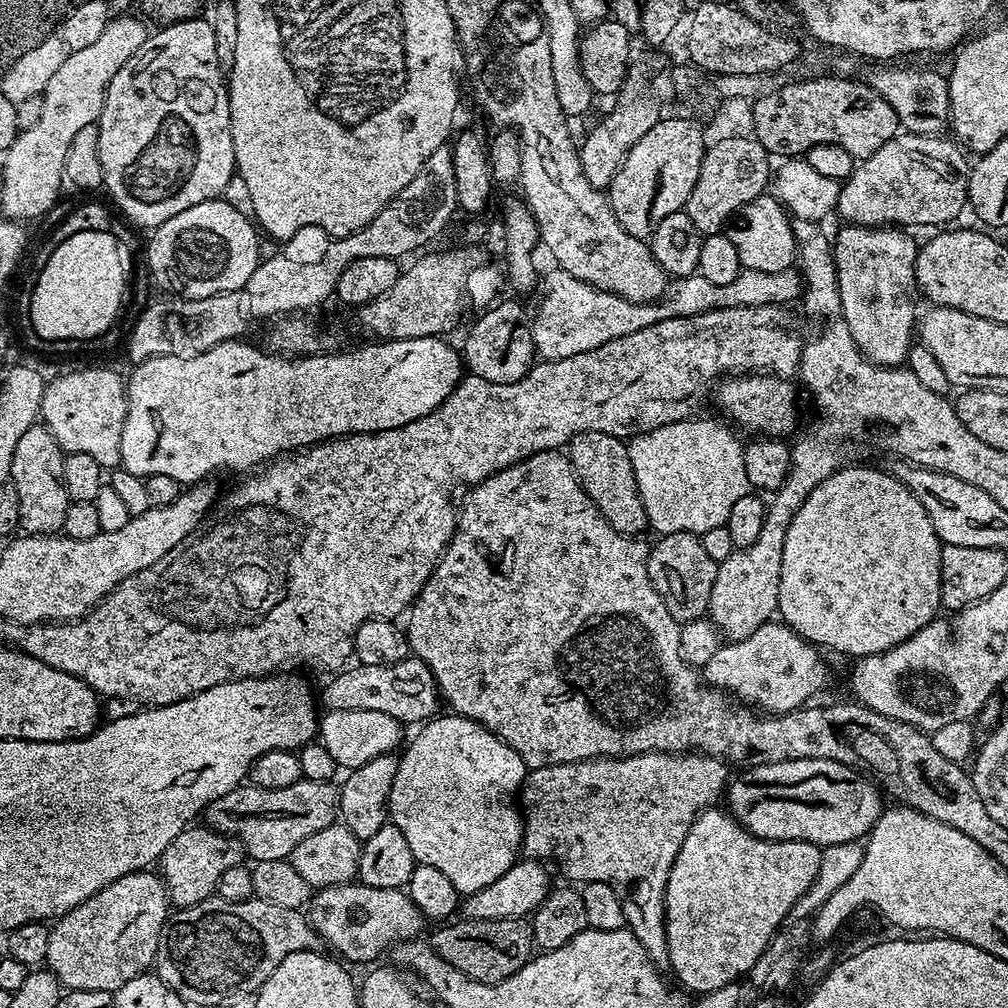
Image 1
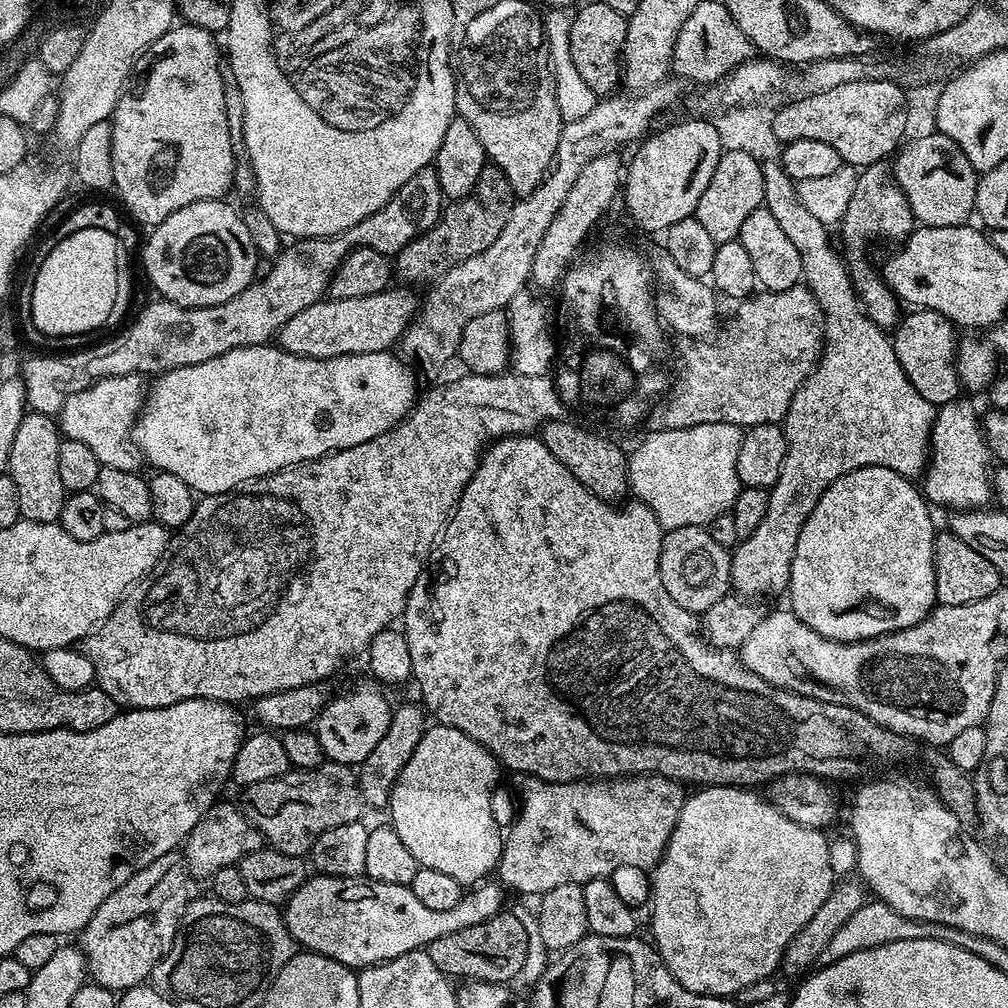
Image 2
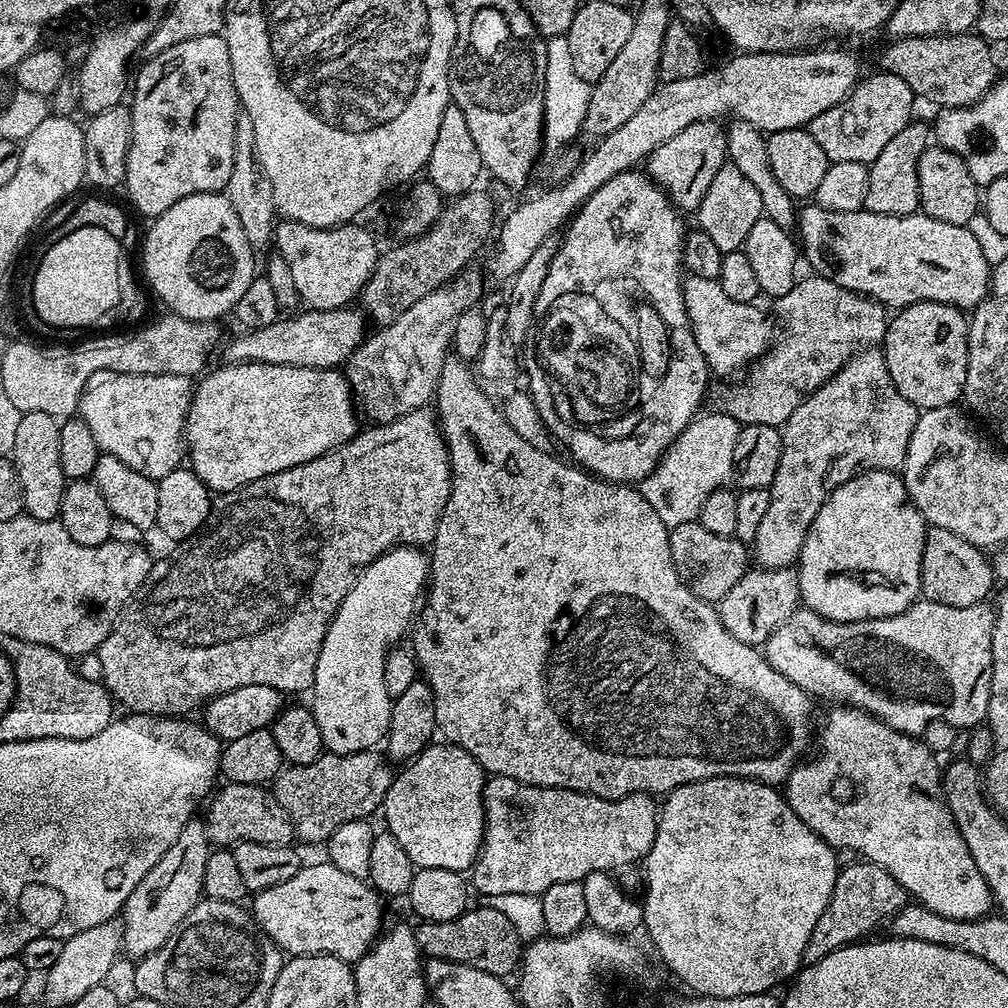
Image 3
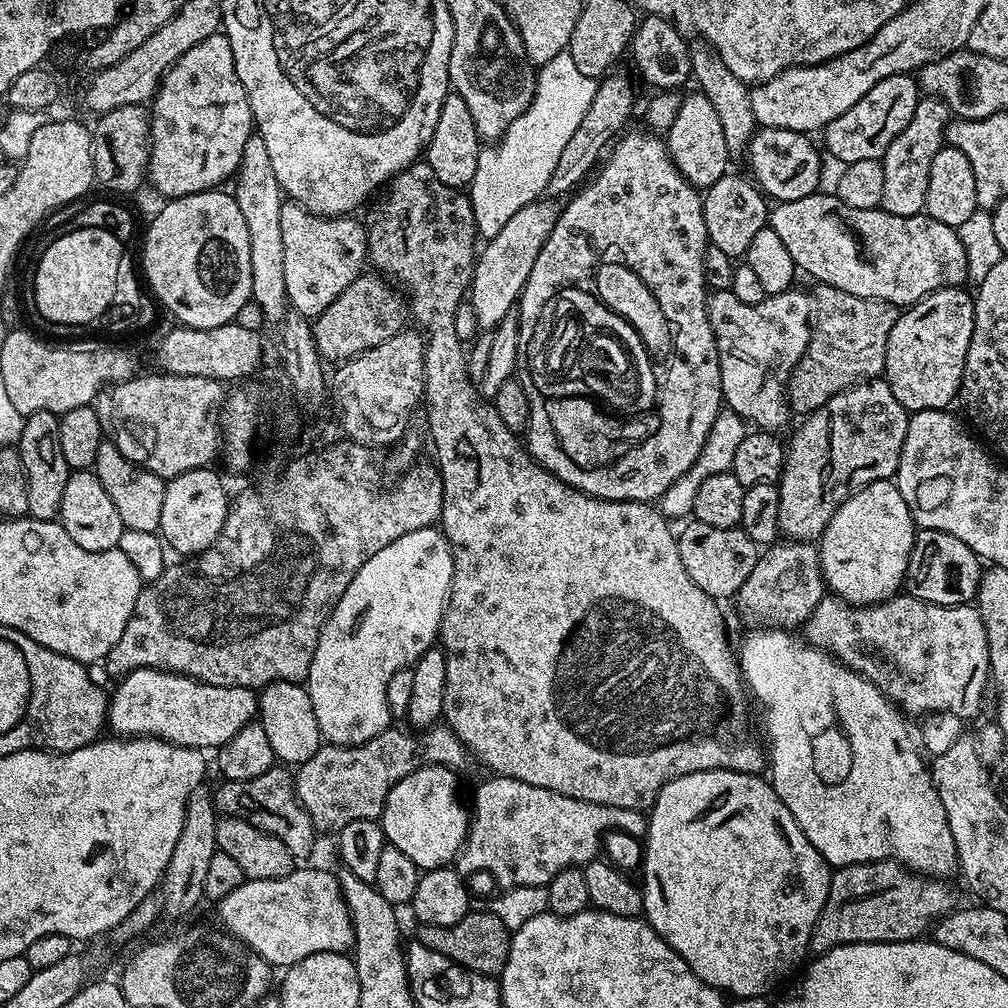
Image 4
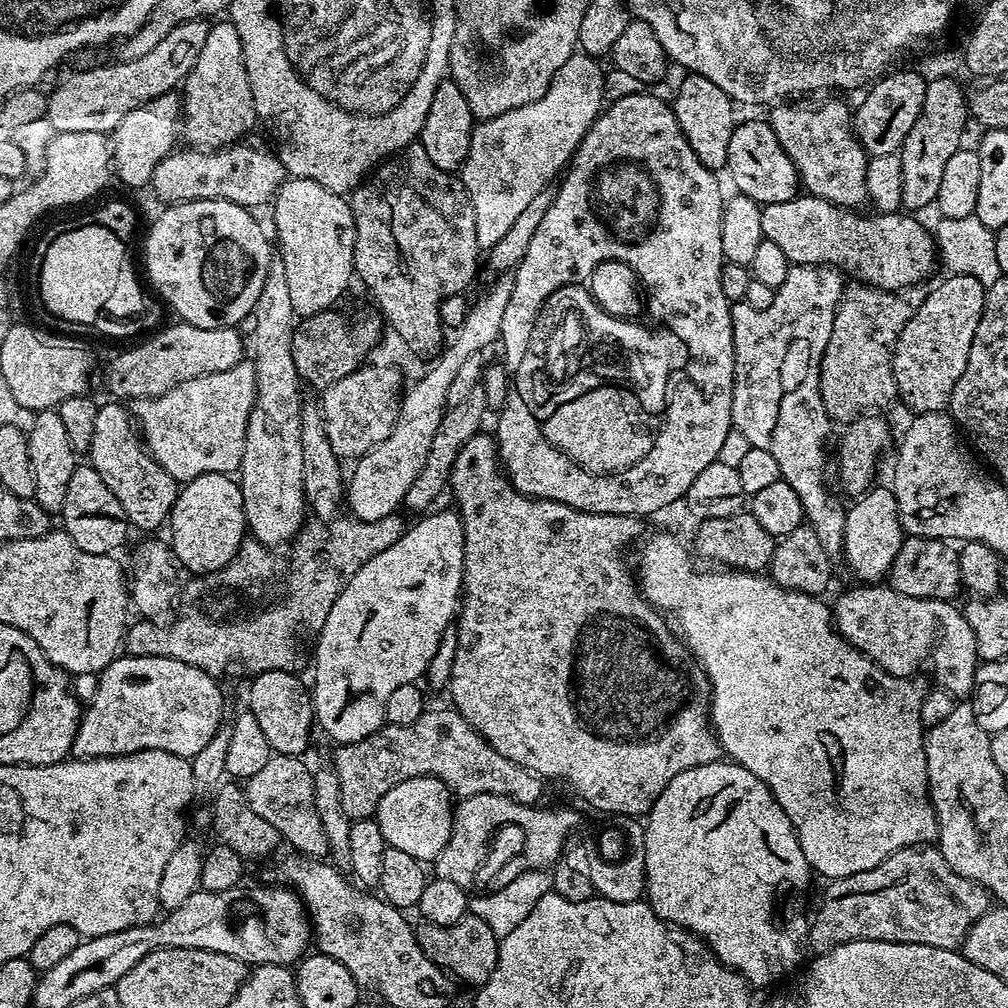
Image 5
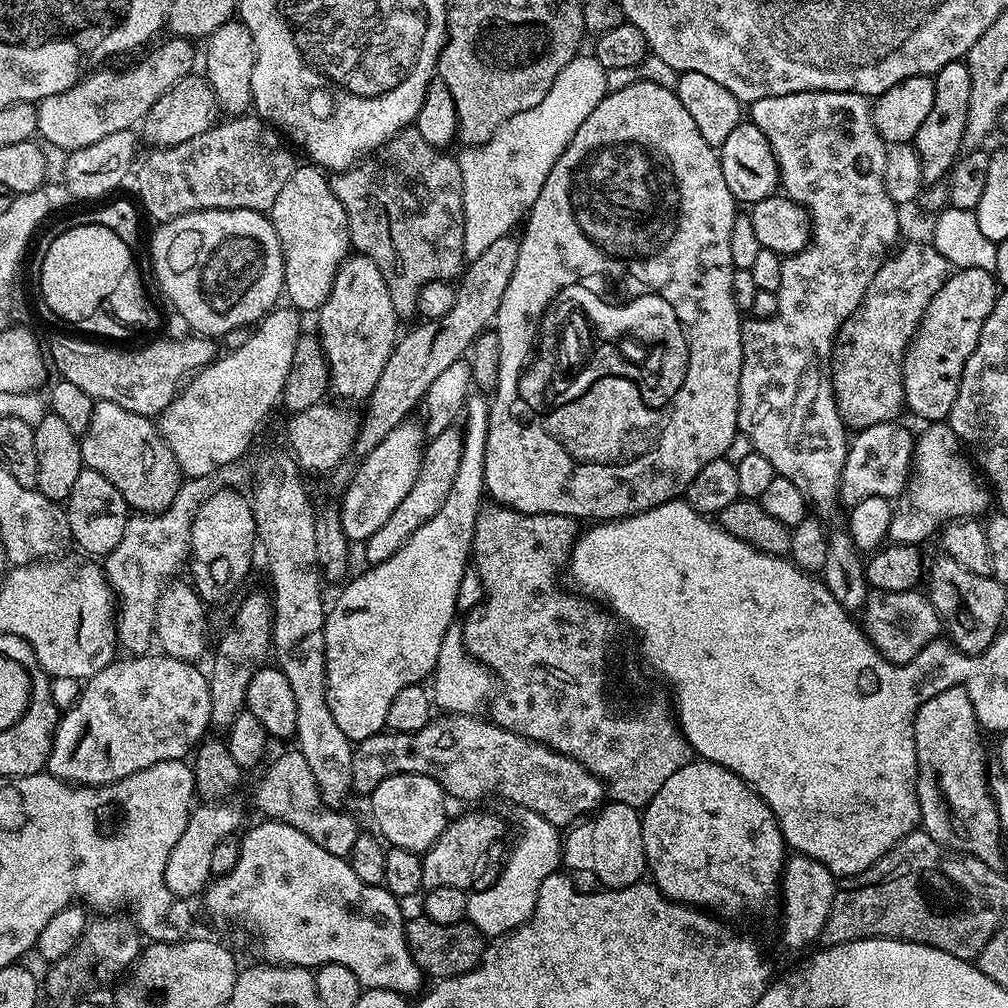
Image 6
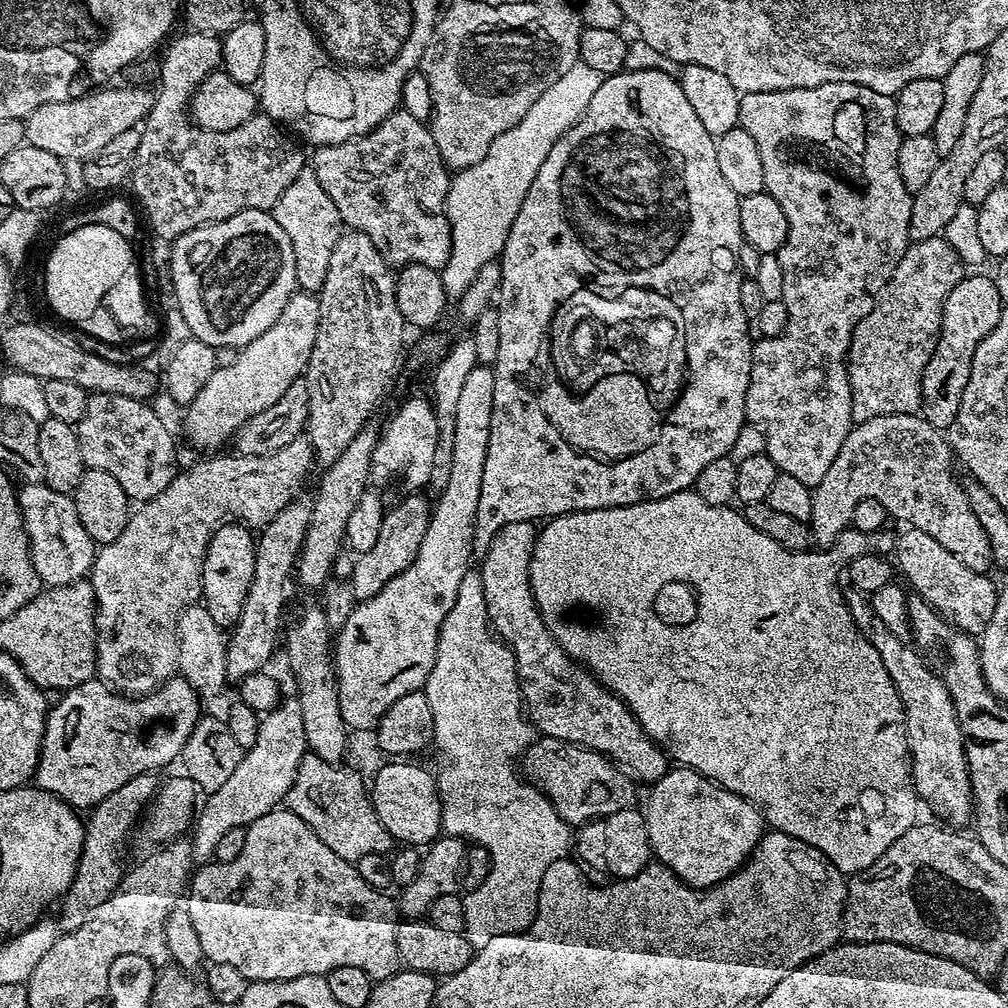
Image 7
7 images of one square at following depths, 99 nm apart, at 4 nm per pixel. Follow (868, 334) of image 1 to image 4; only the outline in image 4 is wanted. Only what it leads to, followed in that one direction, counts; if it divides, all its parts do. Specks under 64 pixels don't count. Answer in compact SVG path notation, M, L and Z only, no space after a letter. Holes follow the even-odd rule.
M925 95L916 104L914 118L906 122L906 130L890 142L886 154L882 157L882 202L880 207L895 216L918 216L925 211L926 194L930 186L930 164L934 154L945 147L946 133L950 123L950 113L943 100Z

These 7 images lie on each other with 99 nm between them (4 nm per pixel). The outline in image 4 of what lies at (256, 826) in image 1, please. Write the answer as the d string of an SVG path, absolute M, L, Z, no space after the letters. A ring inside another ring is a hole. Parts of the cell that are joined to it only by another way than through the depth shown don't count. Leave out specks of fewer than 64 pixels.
M390 726L361 744L325 743L310 762L295 769L296 796L300 805L312 816L317 833L339 833L350 822L379 821L390 790L414 770L440 764L460 774L470 761L470 753L462 741L447 728L433 726L423 730L399 732Z

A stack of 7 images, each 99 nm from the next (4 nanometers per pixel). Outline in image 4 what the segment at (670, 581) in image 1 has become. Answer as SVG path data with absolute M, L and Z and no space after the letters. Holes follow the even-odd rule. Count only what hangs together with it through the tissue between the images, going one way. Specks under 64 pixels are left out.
M693 519L691 523L685 526L684 533L682 531L679 533L676 542L682 566L686 566L686 574L690 574L694 586L701 588L707 596L735 597L742 582L750 578L750 570L754 570L761 549L750 538L750 534L746 534L739 526L735 528L706 526L706 522L698 519Z

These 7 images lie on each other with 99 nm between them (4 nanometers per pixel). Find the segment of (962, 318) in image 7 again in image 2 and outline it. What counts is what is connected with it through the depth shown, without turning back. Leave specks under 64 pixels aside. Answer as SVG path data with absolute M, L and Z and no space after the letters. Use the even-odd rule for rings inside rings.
M920 308L919 310L909 312L912 313L910 313L909 316L907 313L907 315L897 323L894 329L894 335L891 337L894 354L898 354L898 362L906 374L910 386L914 386L914 390L918 390L918 394L922 394L922 398L926 398L926 402L930 402L933 406L944 405L956 397L959 397L962 392L960 376L956 372L958 329L952 321L929 308Z

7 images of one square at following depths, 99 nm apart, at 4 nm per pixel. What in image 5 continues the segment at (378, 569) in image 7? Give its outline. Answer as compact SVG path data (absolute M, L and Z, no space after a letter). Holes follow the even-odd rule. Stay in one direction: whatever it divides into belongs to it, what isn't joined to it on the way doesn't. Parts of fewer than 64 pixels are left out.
M483 383L474 386L474 390L470 390L470 394L464 401L453 404L447 409L442 422L438 425L438 430L435 431L434 440L430 445L430 452L426 456L425 465L422 466L418 478L415 478L414 484L410 486L410 490L405 494L402 503L405 509L408 507L412 512L420 512L416 514L427 513L433 507L431 504L443 492L445 495L446 489L450 484L454 458L458 458L458 450L462 450L462 446L466 446L466 442L470 438L474 438L483 429L480 427L484 424L484 415L489 415L489 412L490 409L486 402L486 390Z

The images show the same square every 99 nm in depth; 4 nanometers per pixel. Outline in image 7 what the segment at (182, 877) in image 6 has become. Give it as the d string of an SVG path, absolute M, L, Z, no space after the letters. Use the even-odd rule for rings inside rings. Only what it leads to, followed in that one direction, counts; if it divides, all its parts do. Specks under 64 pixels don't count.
M294 696L285 697L273 711L265 713L258 728L257 741L254 746L245 751L242 762L238 764L234 773L230 774L229 781L218 790L205 797L205 804L199 807L193 827L190 832L192 842L192 857L195 861L206 862L215 857L218 841L227 831L234 828L248 827L263 814L275 811L282 803L284 796L293 784L294 774L300 765L301 758L307 752L305 731L302 725L302 708L299 699Z

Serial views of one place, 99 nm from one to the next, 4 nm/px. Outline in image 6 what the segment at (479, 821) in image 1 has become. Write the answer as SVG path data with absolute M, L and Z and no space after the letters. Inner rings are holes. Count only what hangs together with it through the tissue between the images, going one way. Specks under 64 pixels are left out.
M394 774L370 794L372 816L376 819L379 835L393 848L410 850L417 854L427 852L430 845L448 825L450 813L444 805L446 793L434 778L422 774Z

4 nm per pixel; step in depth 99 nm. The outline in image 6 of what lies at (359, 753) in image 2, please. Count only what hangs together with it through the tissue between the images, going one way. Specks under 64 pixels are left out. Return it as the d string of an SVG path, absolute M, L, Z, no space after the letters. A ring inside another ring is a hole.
M472 394L464 401L462 413L462 458L458 462L458 474L454 474L454 486L442 510L430 518L386 562L373 564L361 576L353 575L343 585L340 597L331 601L324 618L324 653L326 654L326 702L330 702L330 714L342 729L342 734L353 742L370 738L385 731L386 714L390 702L394 702L398 690L427 681L438 662L438 650L442 650L442 638L457 619L456 599L460 596L460 583L464 571L469 571L472 555L474 526L485 499L484 463L486 462L486 438L490 425L489 397Z

